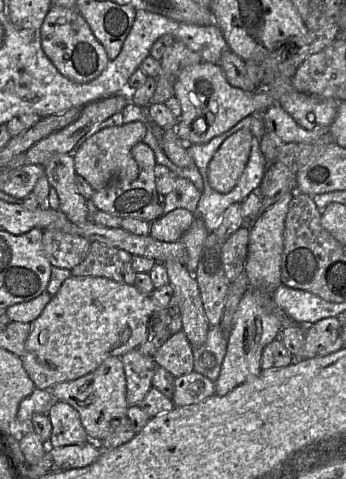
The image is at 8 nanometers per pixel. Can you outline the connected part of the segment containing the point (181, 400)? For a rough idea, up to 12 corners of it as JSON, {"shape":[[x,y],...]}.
{"shape":[[192,371],[175,378],[174,407],[215,394],[214,382]]}

